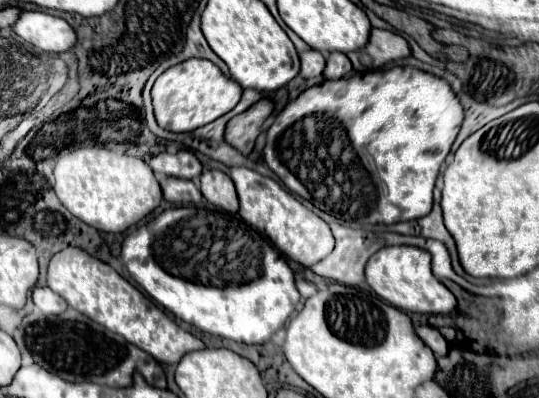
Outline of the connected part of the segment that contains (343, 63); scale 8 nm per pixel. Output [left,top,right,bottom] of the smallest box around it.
[323,53,353,81]

